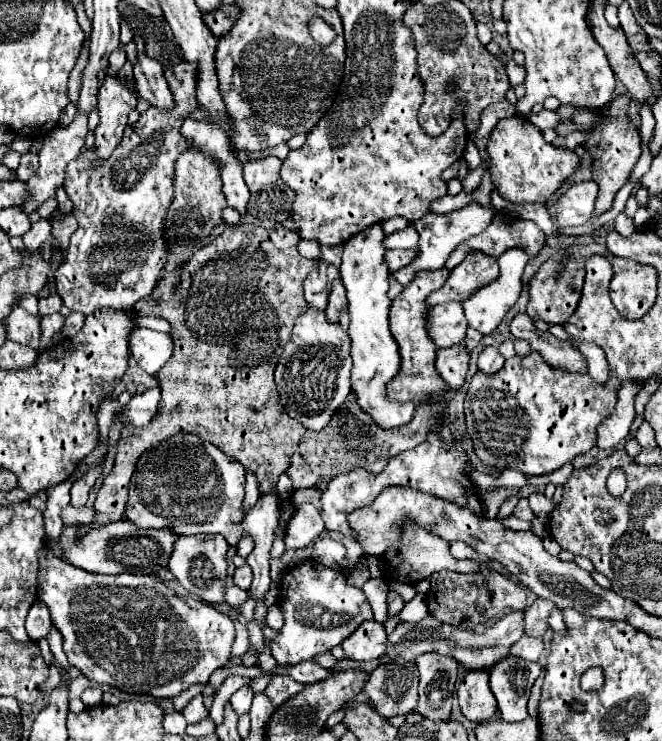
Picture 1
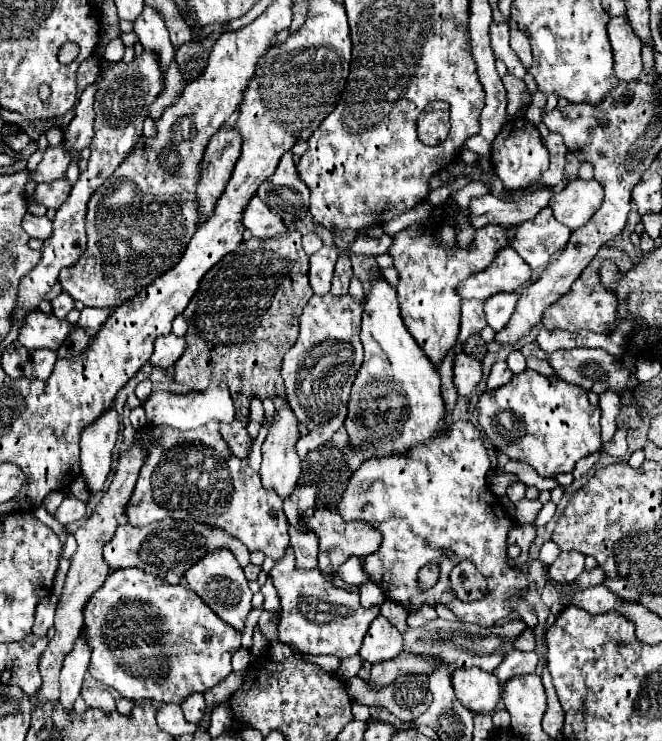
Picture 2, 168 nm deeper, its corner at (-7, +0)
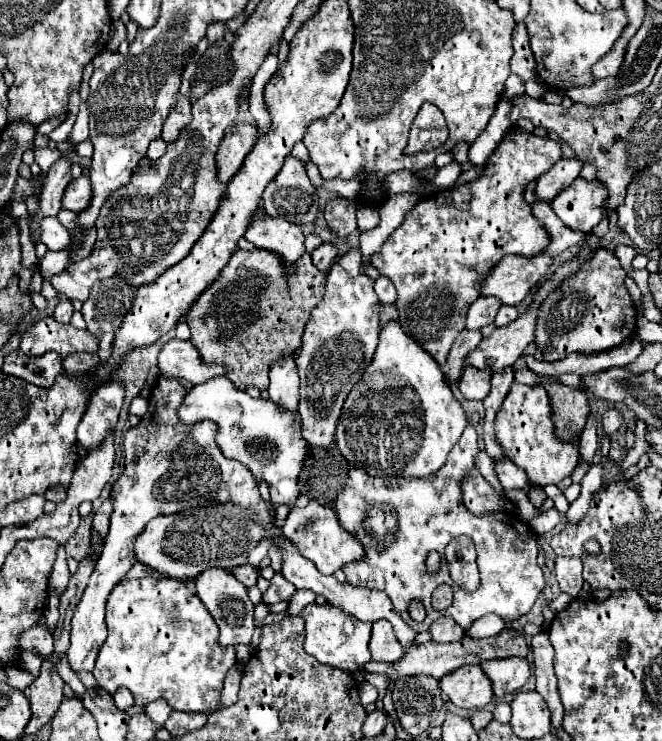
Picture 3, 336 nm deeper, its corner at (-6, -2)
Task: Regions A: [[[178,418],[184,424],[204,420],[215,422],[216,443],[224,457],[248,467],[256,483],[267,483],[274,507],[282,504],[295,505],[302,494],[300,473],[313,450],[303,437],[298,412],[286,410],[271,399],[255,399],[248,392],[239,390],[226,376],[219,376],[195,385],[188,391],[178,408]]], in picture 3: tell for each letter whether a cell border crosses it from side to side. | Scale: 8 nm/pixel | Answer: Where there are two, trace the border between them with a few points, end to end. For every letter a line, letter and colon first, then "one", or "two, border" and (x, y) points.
A: one

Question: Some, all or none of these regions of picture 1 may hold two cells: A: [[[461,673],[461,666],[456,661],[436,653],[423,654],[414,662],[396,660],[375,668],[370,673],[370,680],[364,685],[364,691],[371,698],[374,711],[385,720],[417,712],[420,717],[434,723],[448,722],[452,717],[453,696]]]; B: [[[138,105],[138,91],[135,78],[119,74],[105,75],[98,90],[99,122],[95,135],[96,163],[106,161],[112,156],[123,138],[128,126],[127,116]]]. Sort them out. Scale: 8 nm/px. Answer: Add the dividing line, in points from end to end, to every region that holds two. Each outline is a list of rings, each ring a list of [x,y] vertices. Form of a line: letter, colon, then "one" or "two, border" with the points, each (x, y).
A: two, border (415, 662), (418, 678), (416, 711)
B: one

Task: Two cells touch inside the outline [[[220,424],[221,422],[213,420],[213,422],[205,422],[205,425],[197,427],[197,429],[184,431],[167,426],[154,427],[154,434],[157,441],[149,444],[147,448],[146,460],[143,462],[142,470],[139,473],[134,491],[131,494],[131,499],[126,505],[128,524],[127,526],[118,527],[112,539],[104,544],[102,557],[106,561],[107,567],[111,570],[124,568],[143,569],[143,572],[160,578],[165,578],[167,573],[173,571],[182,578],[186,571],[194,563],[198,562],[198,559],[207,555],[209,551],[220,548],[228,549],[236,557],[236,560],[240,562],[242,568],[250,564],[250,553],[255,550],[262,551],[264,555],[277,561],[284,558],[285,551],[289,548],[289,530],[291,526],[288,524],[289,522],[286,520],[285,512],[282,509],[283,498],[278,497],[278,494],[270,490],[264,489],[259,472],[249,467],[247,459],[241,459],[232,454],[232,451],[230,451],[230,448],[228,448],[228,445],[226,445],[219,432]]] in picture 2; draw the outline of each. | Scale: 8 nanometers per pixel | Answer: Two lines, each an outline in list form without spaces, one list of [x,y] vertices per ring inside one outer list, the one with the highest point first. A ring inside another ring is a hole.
[[[205,422],[205,425],[193,430],[178,430],[167,426],[154,427],[156,442],[149,444],[146,460],[143,462],[136,486],[126,505],[127,522],[134,527],[143,527],[150,523],[165,520],[206,523],[225,531],[228,535],[241,541],[252,552],[262,551],[264,555],[281,560],[289,548],[290,525],[283,511],[283,498],[264,489],[259,472],[251,469],[247,459],[232,454],[221,437],[221,422]]]
[[[166,518],[143,527],[127,524],[116,529],[110,541],[104,544],[102,557],[111,570],[124,568],[143,569],[143,572],[155,577],[165,578],[173,571],[182,578],[186,571],[198,562],[198,559],[215,549],[228,549],[242,568],[250,564],[250,551],[234,537],[206,523],[174,521]]]

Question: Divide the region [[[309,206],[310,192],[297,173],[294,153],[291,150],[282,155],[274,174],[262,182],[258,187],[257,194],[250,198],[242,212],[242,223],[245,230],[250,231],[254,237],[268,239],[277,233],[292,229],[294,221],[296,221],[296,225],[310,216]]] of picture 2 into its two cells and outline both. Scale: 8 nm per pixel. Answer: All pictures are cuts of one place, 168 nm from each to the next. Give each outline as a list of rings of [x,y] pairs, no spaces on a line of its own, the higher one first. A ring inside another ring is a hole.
[[[292,150],[282,155],[276,170],[274,170],[274,174],[260,184],[257,194],[259,199],[261,199],[266,206],[269,206],[270,210],[273,210],[273,213],[278,214],[280,218],[282,218],[282,222],[287,229],[294,227],[294,225],[292,225],[294,221],[296,221],[296,225],[307,216],[310,216],[310,192],[297,173]]]
[[[258,194],[253,195],[243,209],[242,223],[245,230],[260,239],[268,239],[287,230],[282,218],[273,213],[273,210],[259,199]]]

